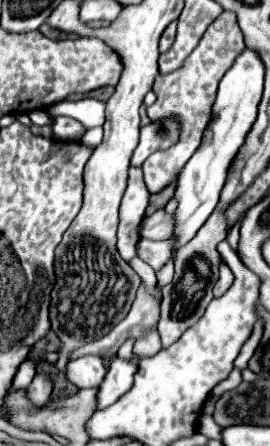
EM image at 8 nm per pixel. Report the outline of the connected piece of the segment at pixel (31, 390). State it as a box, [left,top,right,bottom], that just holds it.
[27,372,53,406]

